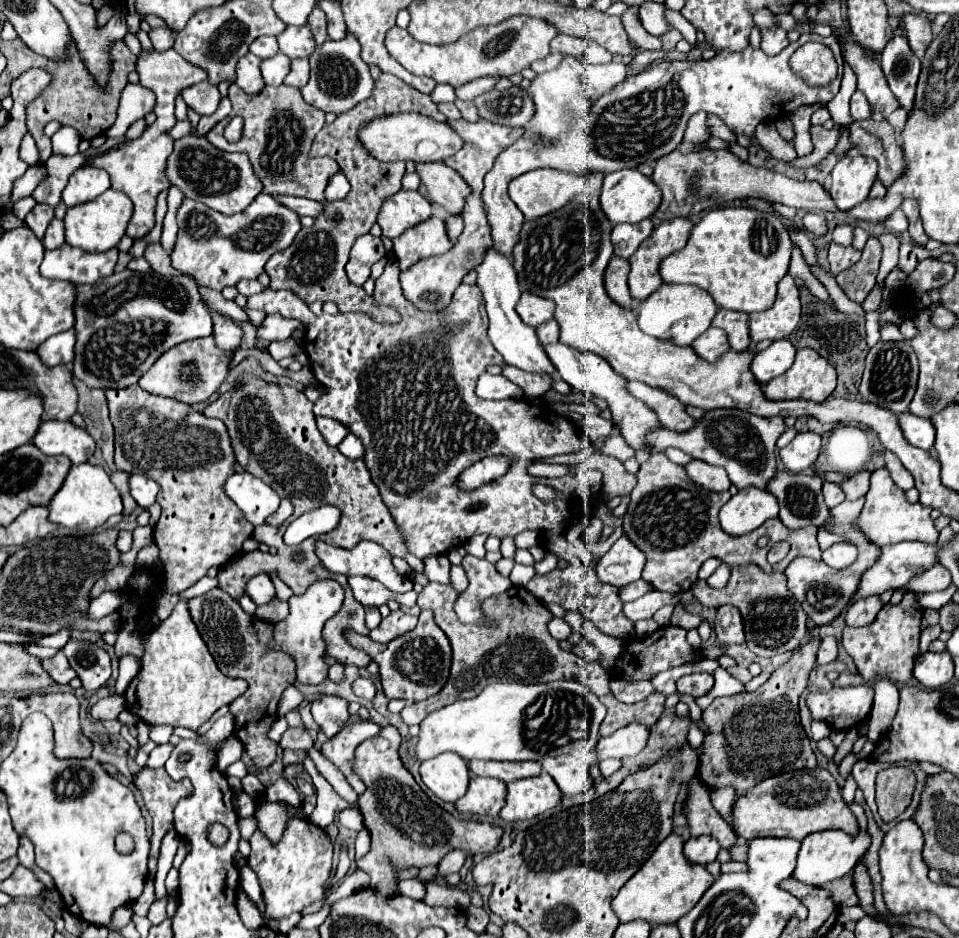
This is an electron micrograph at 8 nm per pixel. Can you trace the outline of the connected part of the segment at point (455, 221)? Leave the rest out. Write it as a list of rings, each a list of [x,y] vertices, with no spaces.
[[[461,215],[449,216],[446,218],[446,228],[451,242],[456,242],[456,240],[458,240],[458,236],[460,236],[464,228],[463,219],[460,218],[462,218]]]

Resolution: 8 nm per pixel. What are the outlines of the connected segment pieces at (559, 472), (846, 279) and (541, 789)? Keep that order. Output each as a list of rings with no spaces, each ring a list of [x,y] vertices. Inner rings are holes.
[[[534,462],[528,466],[528,474],[534,478],[560,478],[572,472],[572,466],[568,464],[546,464],[546,462]]]
[[[868,238],[862,250],[862,258],[852,268],[836,276],[838,286],[844,290],[844,294],[850,300],[862,304],[870,294],[870,290],[874,288],[878,266],[880,266],[880,254],[882,254],[882,246],[878,238]]]
[[[546,772],[534,778],[508,782],[506,806],[500,810],[500,818],[506,822],[528,820],[554,808],[556,804],[560,804],[560,800],[562,792],[556,786],[554,778]]]

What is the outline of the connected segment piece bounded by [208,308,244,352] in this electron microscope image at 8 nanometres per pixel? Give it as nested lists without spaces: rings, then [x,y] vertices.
[[[208,308],[210,314],[212,314],[212,322],[214,322],[214,340],[216,340],[216,346],[224,352],[236,352],[242,344],[242,328],[230,320],[228,316]]]

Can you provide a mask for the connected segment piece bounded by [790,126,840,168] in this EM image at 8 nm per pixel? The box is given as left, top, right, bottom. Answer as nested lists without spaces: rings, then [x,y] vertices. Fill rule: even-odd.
[[[812,126],[812,142],[814,142],[814,152],[804,156],[804,158],[796,158],[794,162],[790,162],[790,166],[796,166],[796,168],[808,168],[812,164],[818,164],[820,160],[824,160],[836,146],[838,138],[840,138],[840,130],[838,128],[832,128],[832,130],[826,130],[824,126]]]

